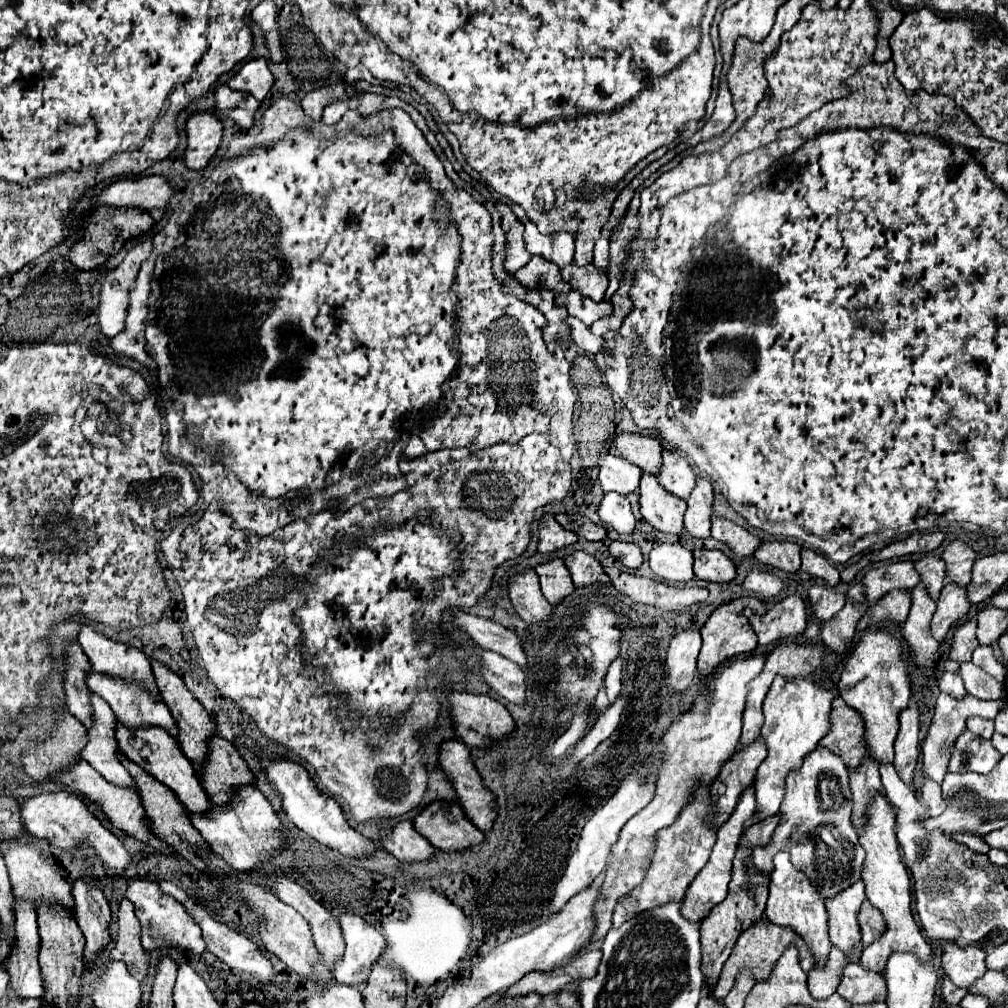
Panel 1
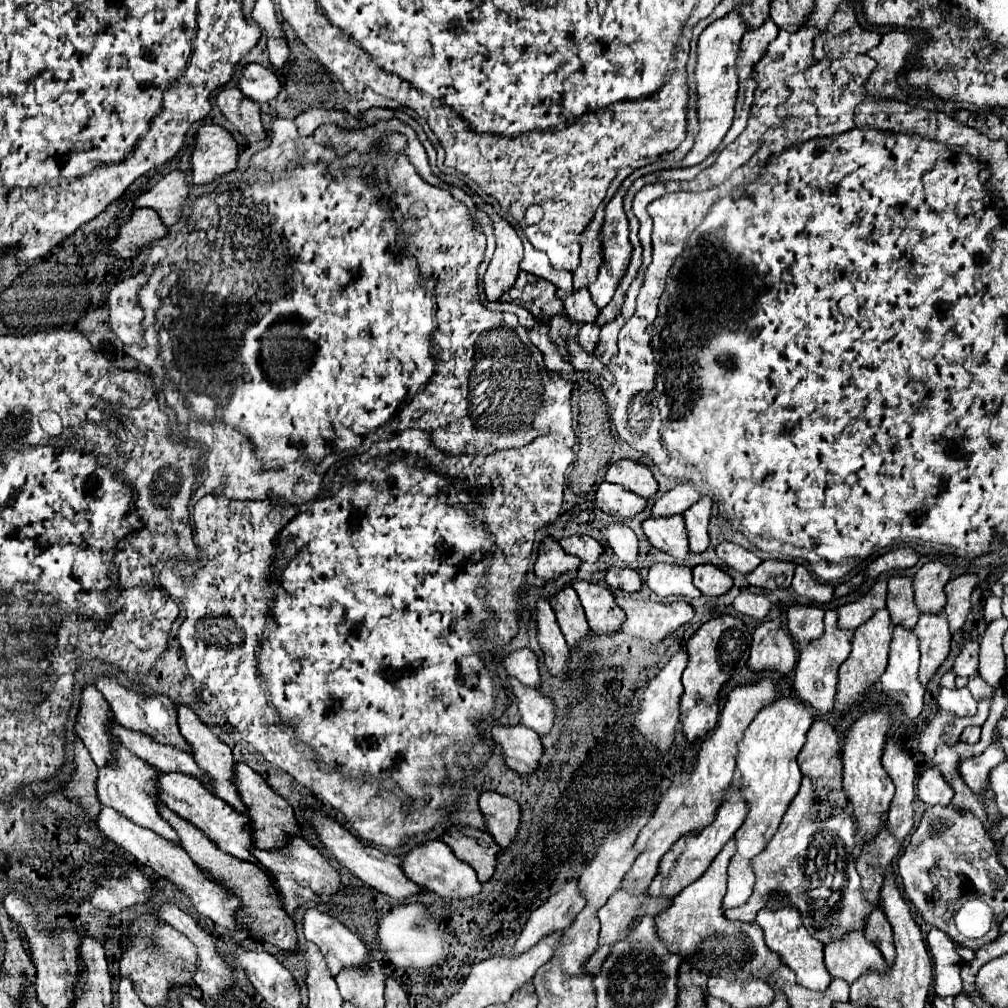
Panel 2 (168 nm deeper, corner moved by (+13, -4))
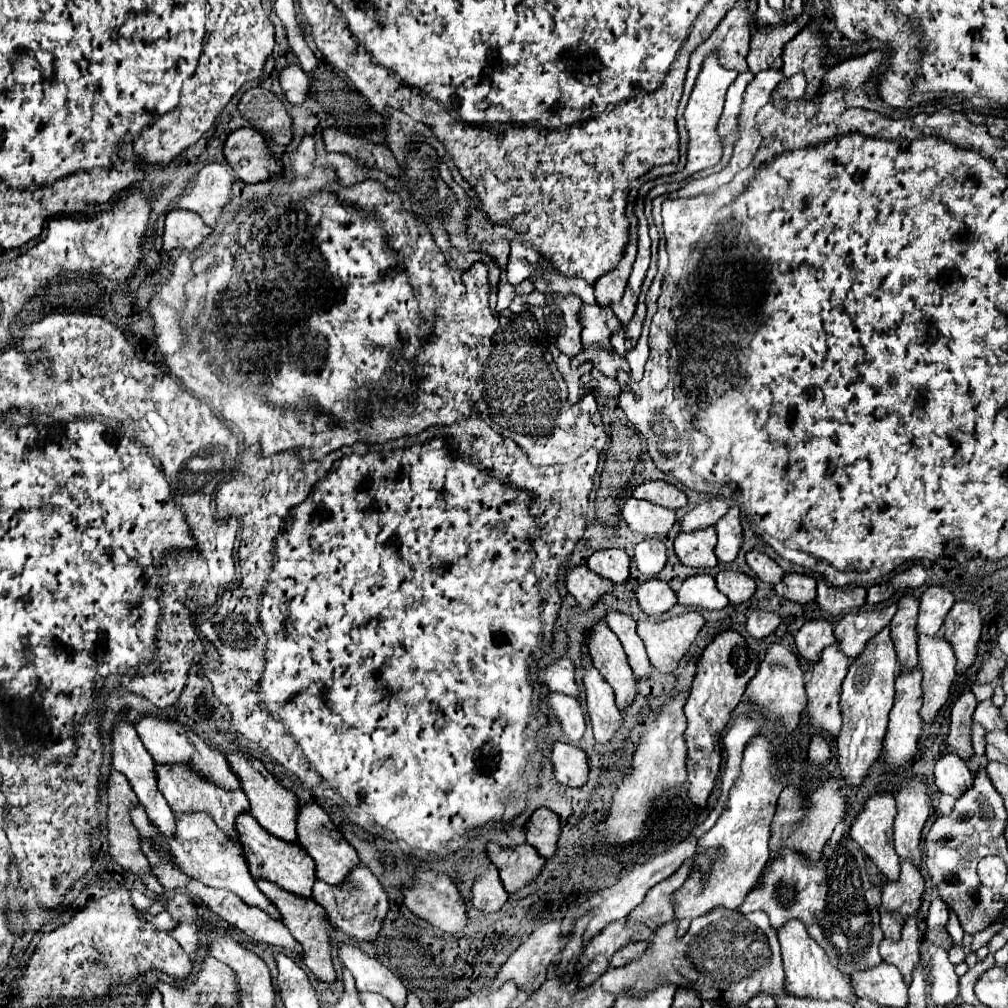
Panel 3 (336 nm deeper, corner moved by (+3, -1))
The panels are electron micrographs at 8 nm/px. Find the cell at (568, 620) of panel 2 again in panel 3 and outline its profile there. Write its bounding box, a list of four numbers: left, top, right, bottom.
[588,621,638,711]

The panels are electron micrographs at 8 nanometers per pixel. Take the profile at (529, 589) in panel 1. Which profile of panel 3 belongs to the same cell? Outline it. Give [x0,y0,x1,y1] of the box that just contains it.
[584,665,622,743]

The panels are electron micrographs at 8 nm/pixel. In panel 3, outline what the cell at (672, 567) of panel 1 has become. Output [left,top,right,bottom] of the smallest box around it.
[678,573,728,611]

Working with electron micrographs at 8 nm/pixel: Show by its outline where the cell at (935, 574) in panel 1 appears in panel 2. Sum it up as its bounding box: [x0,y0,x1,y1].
[886,576,918,628]

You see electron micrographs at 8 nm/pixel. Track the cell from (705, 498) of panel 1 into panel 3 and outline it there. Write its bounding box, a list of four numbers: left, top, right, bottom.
[716,507,742,563]

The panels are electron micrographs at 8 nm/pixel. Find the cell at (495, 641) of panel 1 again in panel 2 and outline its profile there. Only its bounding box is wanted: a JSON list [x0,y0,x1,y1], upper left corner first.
[500,648,540,686]

